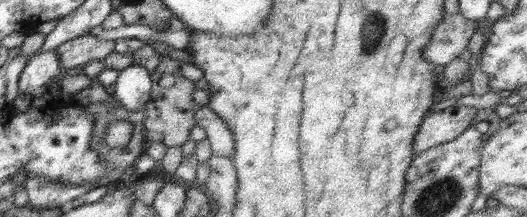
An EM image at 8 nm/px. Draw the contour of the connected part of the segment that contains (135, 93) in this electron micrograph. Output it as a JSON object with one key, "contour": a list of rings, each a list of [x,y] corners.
{"contour":[[[132,63],[119,71],[113,95],[126,111],[142,111],[150,101],[152,84],[151,73],[145,67]]]}

